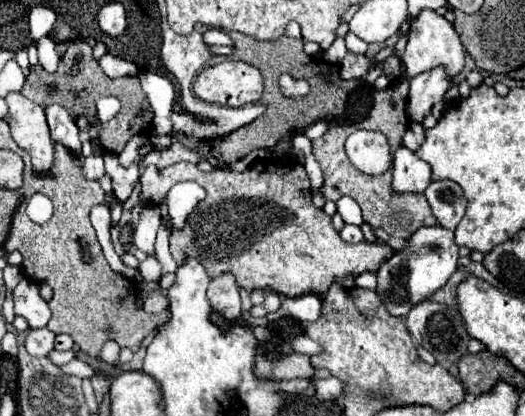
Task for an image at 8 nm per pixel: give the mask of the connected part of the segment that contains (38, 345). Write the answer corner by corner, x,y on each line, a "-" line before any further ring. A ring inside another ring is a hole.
47,327
43,329
31,329
23,341
27,353
35,355
35,357
45,357
55,343
55,333
51,333

